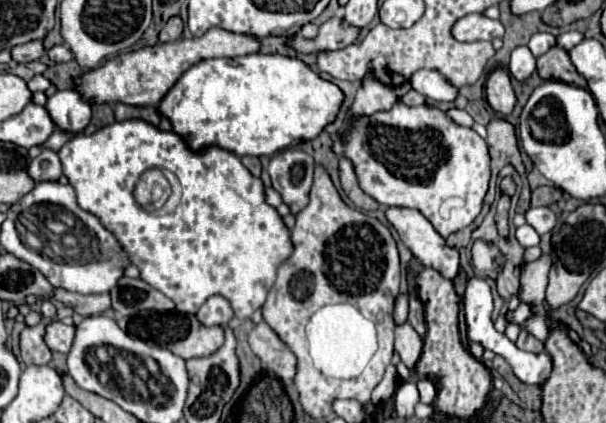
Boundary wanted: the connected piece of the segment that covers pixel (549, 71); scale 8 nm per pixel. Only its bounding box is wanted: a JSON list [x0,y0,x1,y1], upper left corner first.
[538,46,586,88]

